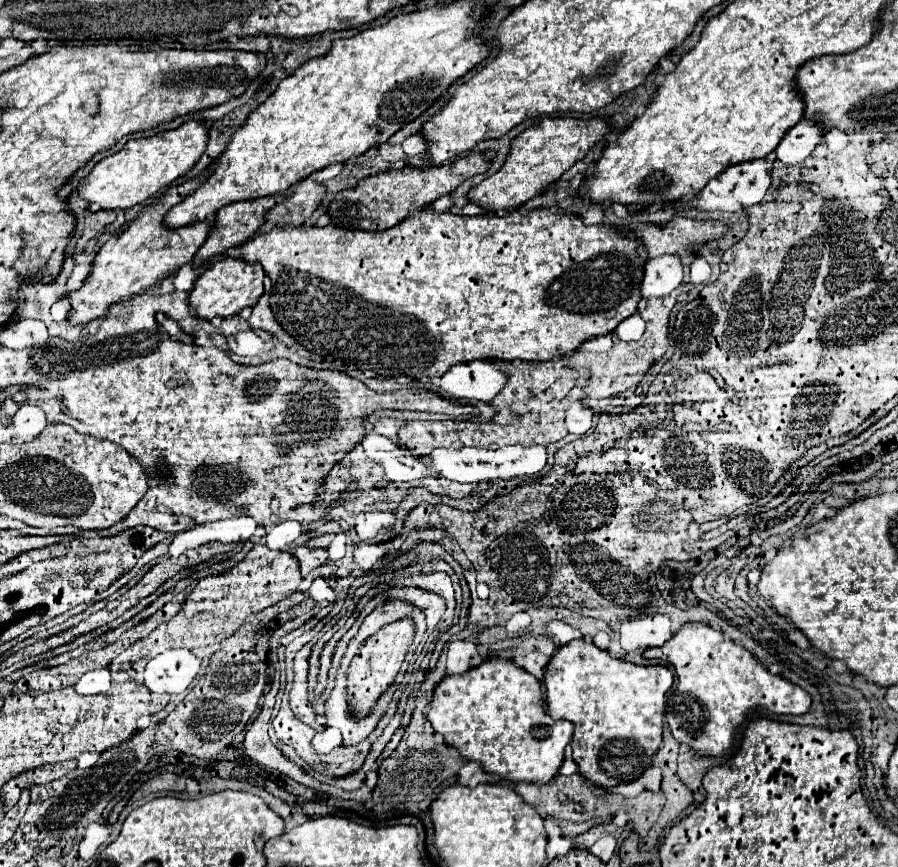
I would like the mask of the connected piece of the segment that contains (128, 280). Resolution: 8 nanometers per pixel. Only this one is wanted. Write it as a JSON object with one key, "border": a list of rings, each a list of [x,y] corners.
{"border":[[[211,170],[199,174],[197,178],[189,178],[185,184],[179,184],[173,188],[173,194],[165,194],[159,202],[145,206],[141,210],[141,216],[137,216],[121,234],[111,236],[99,250],[93,262],[93,270],[83,282],[83,286],[77,292],[69,294],[71,300],[71,324],[85,324],[95,318],[101,318],[103,312],[109,310],[109,306],[117,304],[123,298],[129,298],[133,294],[145,292],[147,288],[155,286],[155,282],[167,278],[183,264],[191,262],[201,244],[207,240],[209,230],[213,226],[213,220],[195,222],[181,228],[167,228],[163,218],[169,208],[179,204],[185,196],[193,194],[203,180],[211,176]]]}

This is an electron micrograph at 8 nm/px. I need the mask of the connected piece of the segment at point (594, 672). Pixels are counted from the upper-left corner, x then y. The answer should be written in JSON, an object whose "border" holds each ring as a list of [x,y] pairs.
{"border":[[[579,638],[561,646],[553,654],[551,662],[547,664],[543,686],[547,694],[549,716],[569,720],[575,726],[571,738],[573,760],[577,762],[581,776],[591,784],[615,788],[617,784],[639,778],[651,766],[653,754],[657,752],[663,734],[661,716],[665,718],[665,694],[673,686],[673,674],[667,666],[637,666],[625,660],[617,660],[611,658],[609,652],[597,648],[593,642]]]}

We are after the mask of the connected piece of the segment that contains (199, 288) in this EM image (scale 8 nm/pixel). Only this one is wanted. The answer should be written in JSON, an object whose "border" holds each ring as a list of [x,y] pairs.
{"border":[[[219,258],[197,278],[189,294],[189,306],[199,318],[205,318],[205,320],[211,320],[215,316],[219,318],[235,316],[243,308],[257,304],[257,300],[263,294],[263,278],[265,278],[265,272],[259,262],[251,264],[237,258]]]}

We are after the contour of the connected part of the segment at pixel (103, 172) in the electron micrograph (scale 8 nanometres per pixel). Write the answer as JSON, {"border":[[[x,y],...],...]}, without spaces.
{"border":[[[185,122],[177,130],[161,132],[151,138],[131,138],[117,154],[101,160],[87,178],[79,184],[79,196],[89,204],[99,204],[103,210],[133,208],[145,202],[173,180],[185,176],[203,156],[209,140],[209,126],[205,122]]]}

